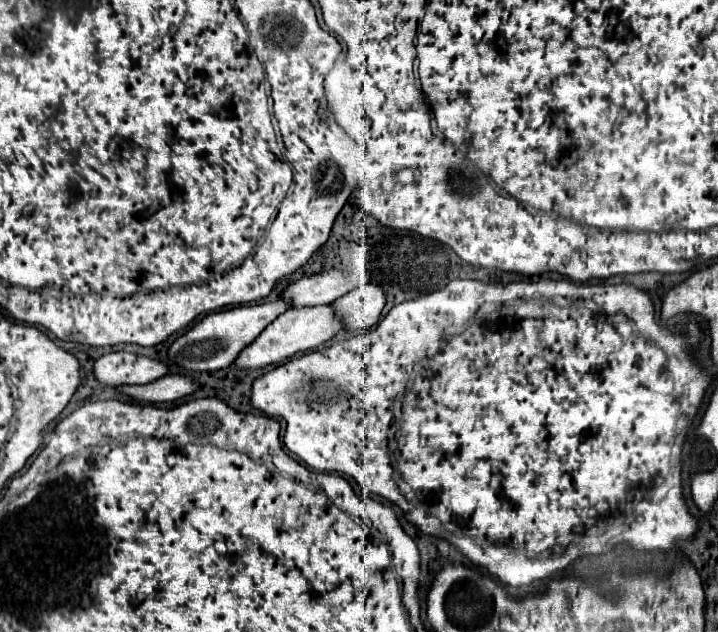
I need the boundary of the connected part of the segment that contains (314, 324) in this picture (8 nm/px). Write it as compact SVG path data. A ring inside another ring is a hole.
M314 306L314 308L294 308L288 310L284 314L280 314L274 322L270 322L260 336L248 344L238 358L230 364L232 368L240 368L240 370L258 370L258 368L266 368L270 364L280 364L288 358L292 358L298 352L304 350L312 350L318 348L320 344L328 342L332 336L336 336L340 332L340 324L332 314L330 306Z

